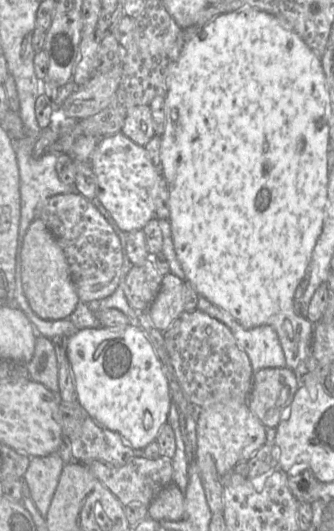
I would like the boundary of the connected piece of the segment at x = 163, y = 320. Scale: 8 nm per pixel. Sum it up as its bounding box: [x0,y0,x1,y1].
[146,273,184,331]

